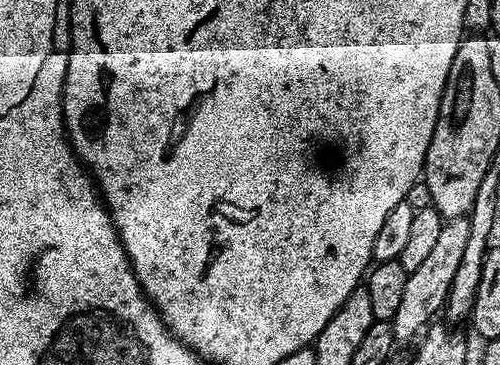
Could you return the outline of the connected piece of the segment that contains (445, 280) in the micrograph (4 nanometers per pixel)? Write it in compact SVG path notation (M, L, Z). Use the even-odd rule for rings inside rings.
M470 216L446 218L441 227L441 236L437 238L431 254L421 262L421 267L417 267L417 271L407 274L405 291L401 294L401 307L397 307L394 317L390 320L396 342L414 342L427 326L440 316L443 306L447 303L453 275L457 275L457 267L461 264L461 255L465 255L470 222Z

